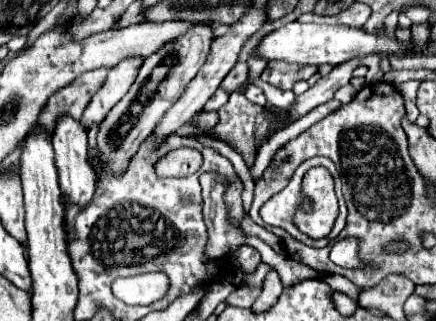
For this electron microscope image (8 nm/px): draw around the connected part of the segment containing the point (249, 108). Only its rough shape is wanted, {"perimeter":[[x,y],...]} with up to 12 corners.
{"perimeter":[[234,91],[208,135],[252,167],[282,119]]}

